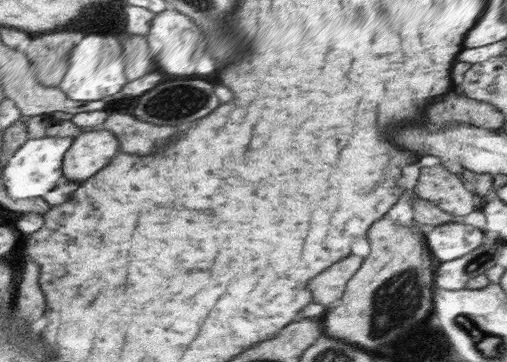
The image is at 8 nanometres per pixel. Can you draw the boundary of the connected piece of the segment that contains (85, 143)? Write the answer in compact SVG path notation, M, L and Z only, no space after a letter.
M111 130L86 131L74 140L63 163L64 179L89 180L119 154L119 142Z

